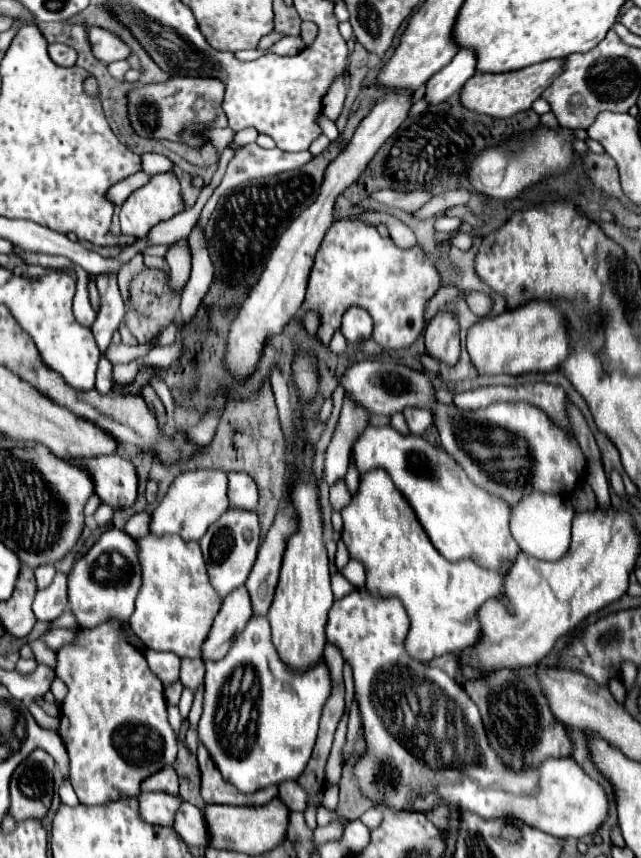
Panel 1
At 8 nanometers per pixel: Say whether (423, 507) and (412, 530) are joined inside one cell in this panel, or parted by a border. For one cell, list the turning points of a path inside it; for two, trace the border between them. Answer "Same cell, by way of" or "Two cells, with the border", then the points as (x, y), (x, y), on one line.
Two cells, with the border (401, 491), (412, 506), (412, 509), (414, 509), (418, 521), (424, 527), (424, 531), (428, 534), (430, 541), (432, 541), (435, 547)

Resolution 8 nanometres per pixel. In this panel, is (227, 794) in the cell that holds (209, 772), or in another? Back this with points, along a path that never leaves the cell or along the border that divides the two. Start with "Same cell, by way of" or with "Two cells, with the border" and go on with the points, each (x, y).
Same cell, by way of (217, 782)

